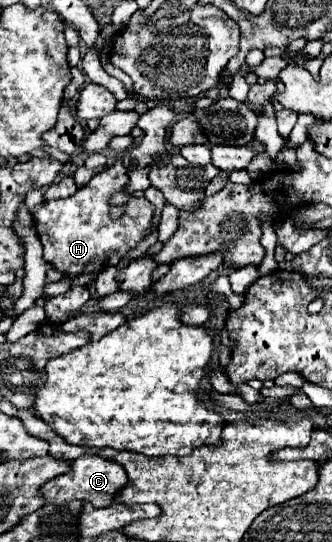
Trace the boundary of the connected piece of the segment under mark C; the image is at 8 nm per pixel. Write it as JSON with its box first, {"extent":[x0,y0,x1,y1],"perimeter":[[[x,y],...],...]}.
{"extent":[40,456,128,508],"perimeter":[[[80,456],[78,460],[72,462],[70,472],[56,476],[52,480],[48,480],[48,484],[44,484],[44,488],[40,492],[44,492],[46,502],[52,504],[62,504],[62,502],[70,502],[70,500],[84,500],[84,502],[92,502],[94,506],[102,508],[102,506],[110,506],[118,492],[128,484],[128,476],[126,470],[116,464],[114,460],[106,460],[102,456]]]}

